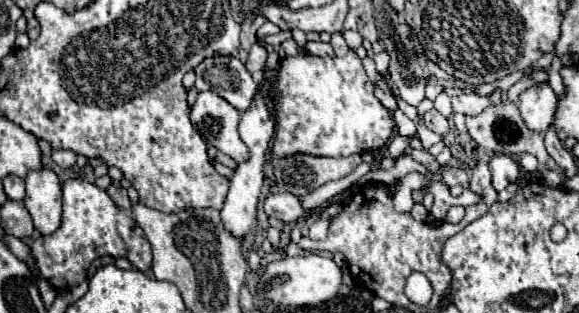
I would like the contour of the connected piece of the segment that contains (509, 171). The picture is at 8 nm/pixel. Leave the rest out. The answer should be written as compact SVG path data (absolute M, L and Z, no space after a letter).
M505 154L493 156L493 160L489 162L489 168L491 168L491 174L493 174L493 188L497 192L505 190L519 176L517 162L511 156L505 156Z

